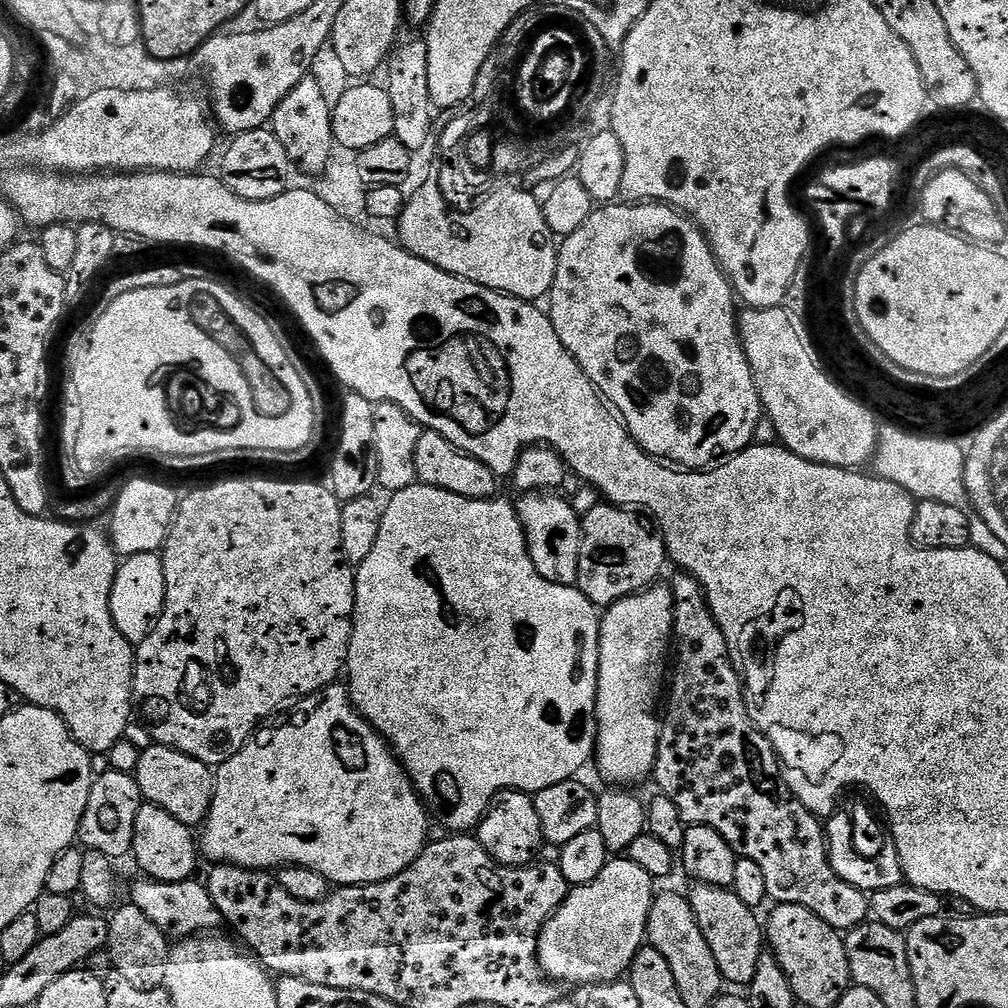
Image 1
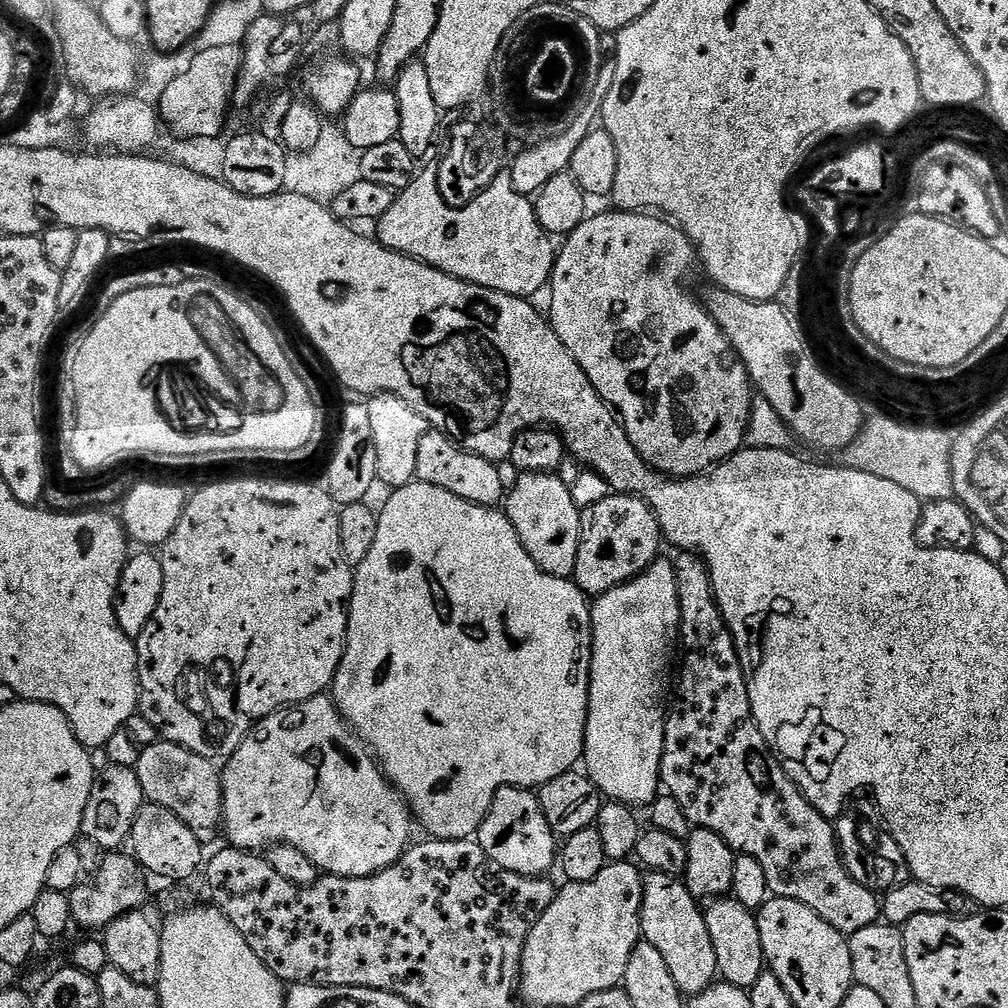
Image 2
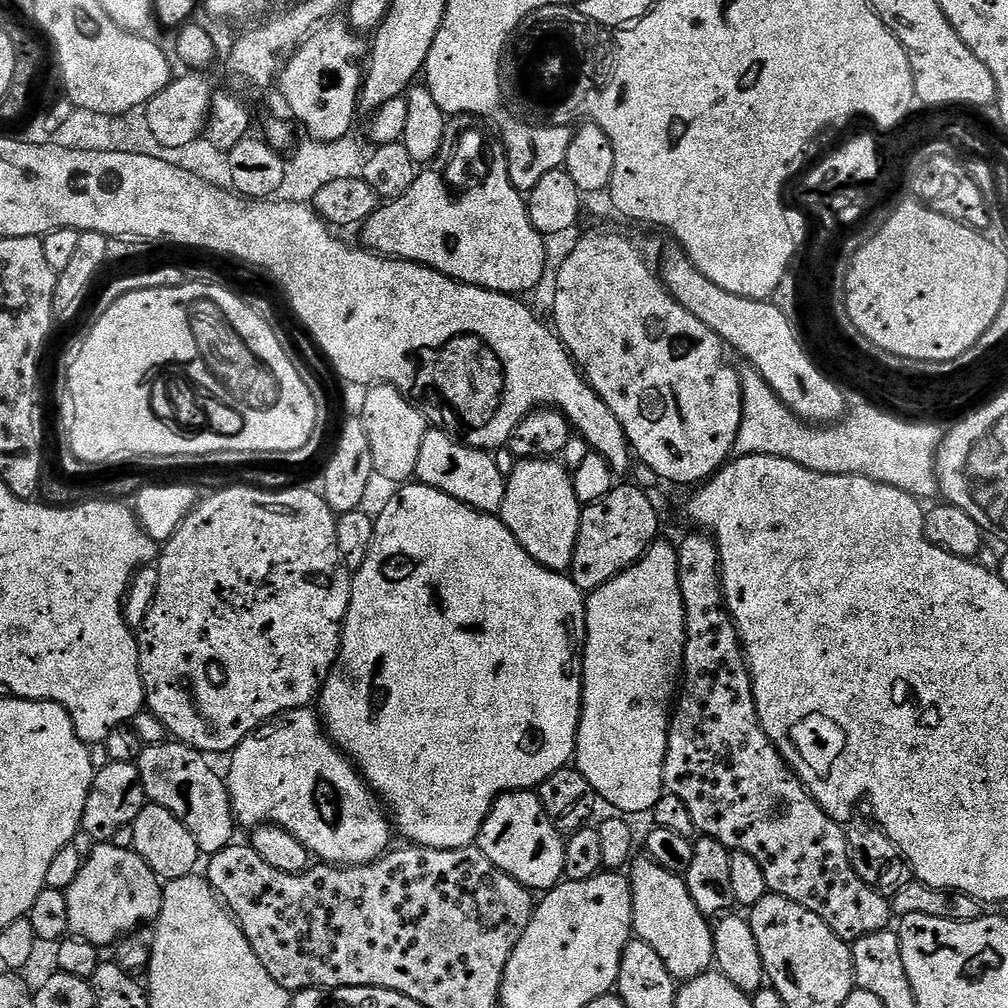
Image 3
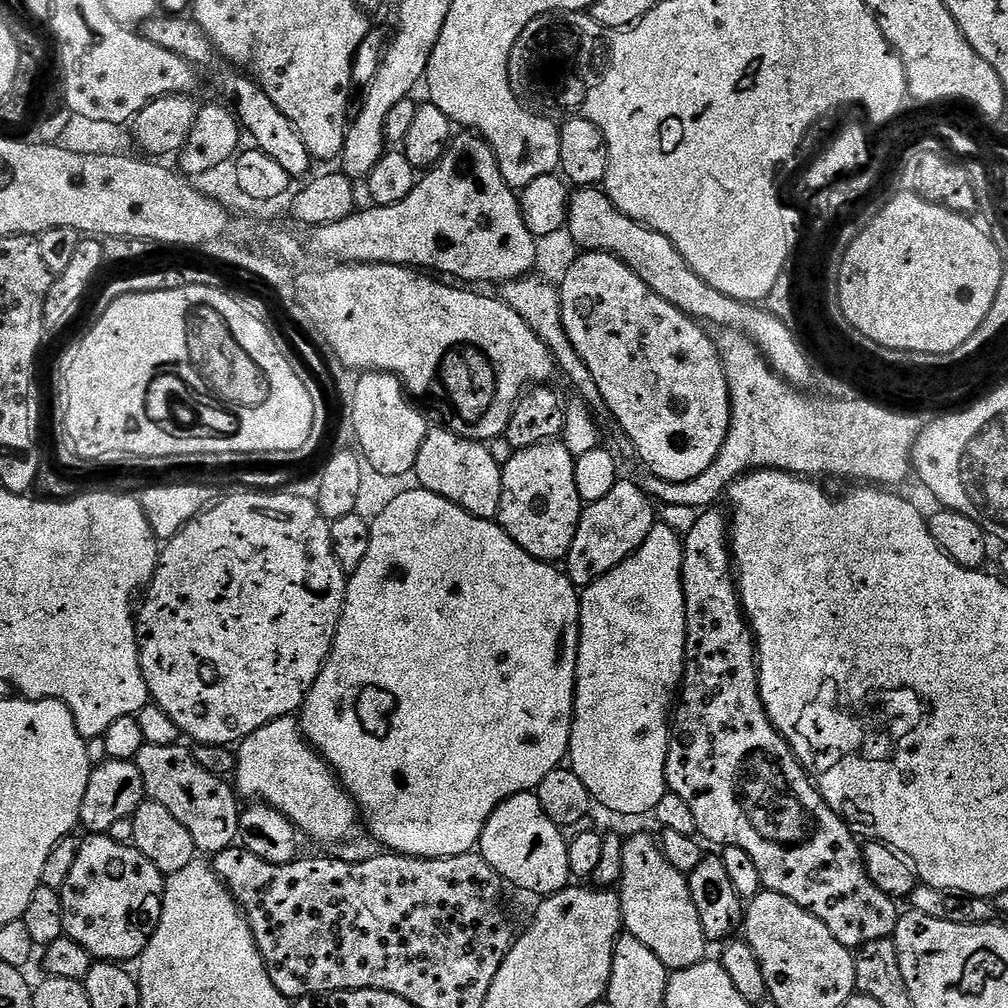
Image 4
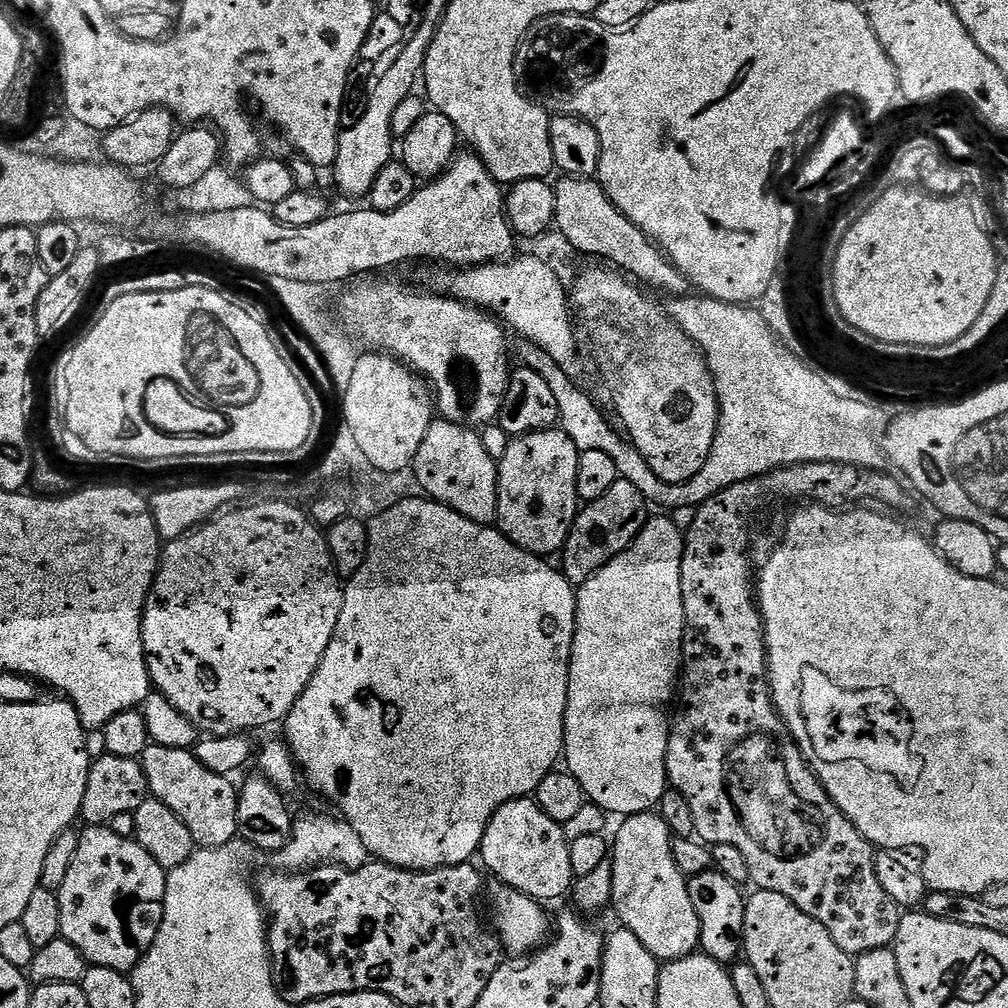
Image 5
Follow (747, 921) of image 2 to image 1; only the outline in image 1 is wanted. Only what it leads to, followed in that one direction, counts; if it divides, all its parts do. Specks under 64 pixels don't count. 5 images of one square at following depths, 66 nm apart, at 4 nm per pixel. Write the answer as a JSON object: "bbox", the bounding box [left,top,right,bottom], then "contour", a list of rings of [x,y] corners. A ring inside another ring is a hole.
{"bbox":[690,883,766,985],"contour":[[[697,883],[695,887],[696,889],[690,892],[694,918],[706,938],[706,943],[710,945],[710,950],[714,954],[714,962],[718,962],[718,970],[722,978],[729,985],[748,985],[754,978],[754,974],[758,974],[758,958],[766,951],[766,932],[762,927],[761,917],[759,920],[754,909],[746,906],[746,902],[742,902],[742,898],[738,898],[738,894],[734,894],[731,888],[720,888],[717,884],[702,883]]]}

